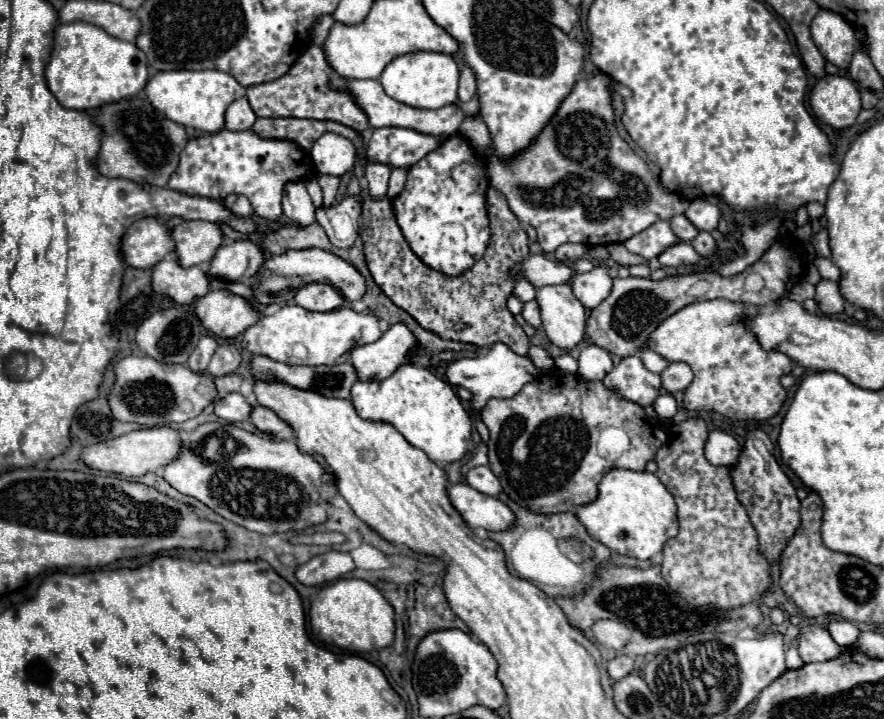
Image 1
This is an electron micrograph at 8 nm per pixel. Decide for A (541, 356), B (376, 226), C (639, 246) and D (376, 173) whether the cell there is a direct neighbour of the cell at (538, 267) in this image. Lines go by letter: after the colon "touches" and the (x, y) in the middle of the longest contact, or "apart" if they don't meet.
A: apart
B: touches (517, 265)
C: apart
D: apart

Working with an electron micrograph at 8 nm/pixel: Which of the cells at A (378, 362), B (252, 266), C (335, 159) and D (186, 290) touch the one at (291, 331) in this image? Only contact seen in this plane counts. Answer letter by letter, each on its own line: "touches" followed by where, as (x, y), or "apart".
A: touches (364, 344)
B: apart
C: apart
D: apart

